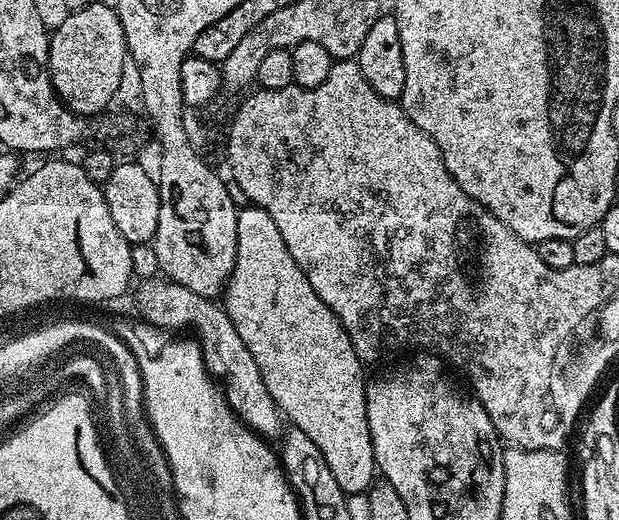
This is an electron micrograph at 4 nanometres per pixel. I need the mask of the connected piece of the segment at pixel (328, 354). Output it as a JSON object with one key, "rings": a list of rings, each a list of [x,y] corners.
{"rings":[[[252,203],[238,208],[237,254],[235,267],[223,290],[223,307],[231,323],[235,323],[235,331],[239,331],[243,343],[247,343],[247,351],[251,351],[259,366],[259,375],[263,375],[263,383],[267,391],[271,391],[271,399],[275,399],[284,420],[292,428],[303,431],[303,435],[307,435],[307,439],[323,451],[323,459],[327,459],[327,467],[331,467],[335,483],[339,483],[346,495],[365,493],[374,484],[377,465],[373,458],[371,429],[368,427],[367,378],[361,370],[364,369],[363,362],[357,358],[343,323],[339,323],[331,307],[315,295],[315,287],[311,287],[299,263],[291,259],[285,238],[279,235],[279,227],[275,227],[275,219],[271,219],[267,211]]]}

